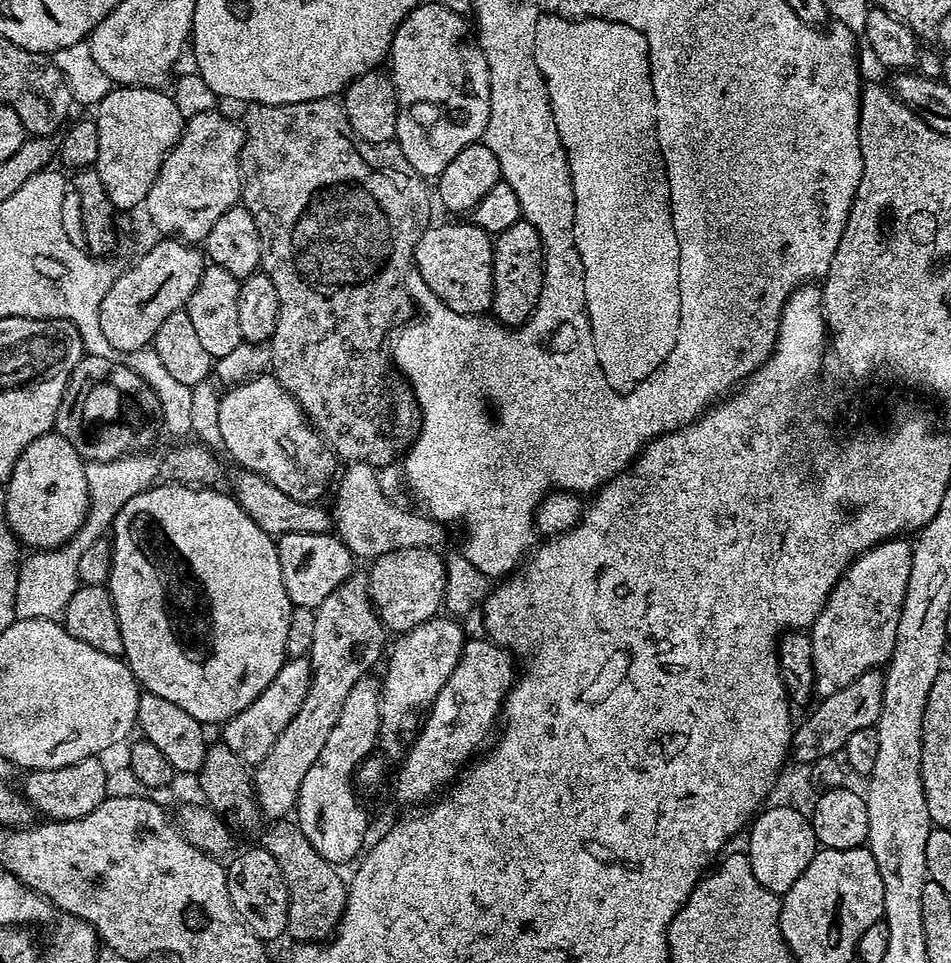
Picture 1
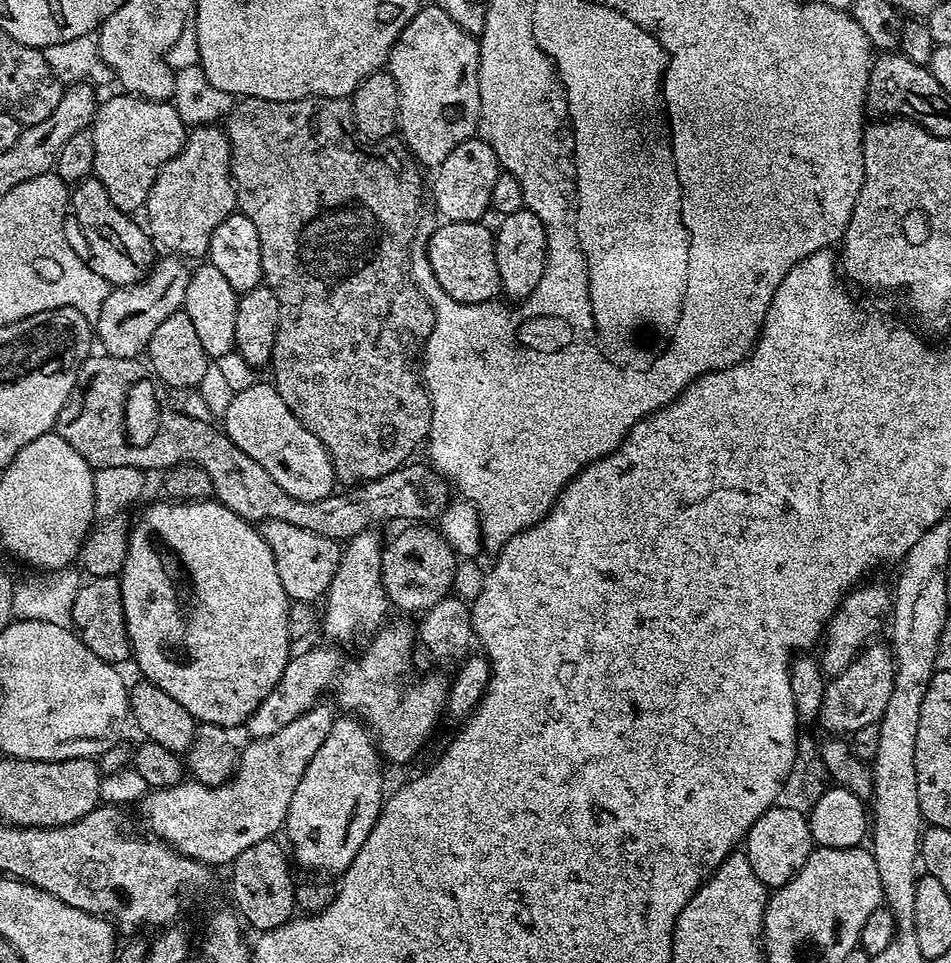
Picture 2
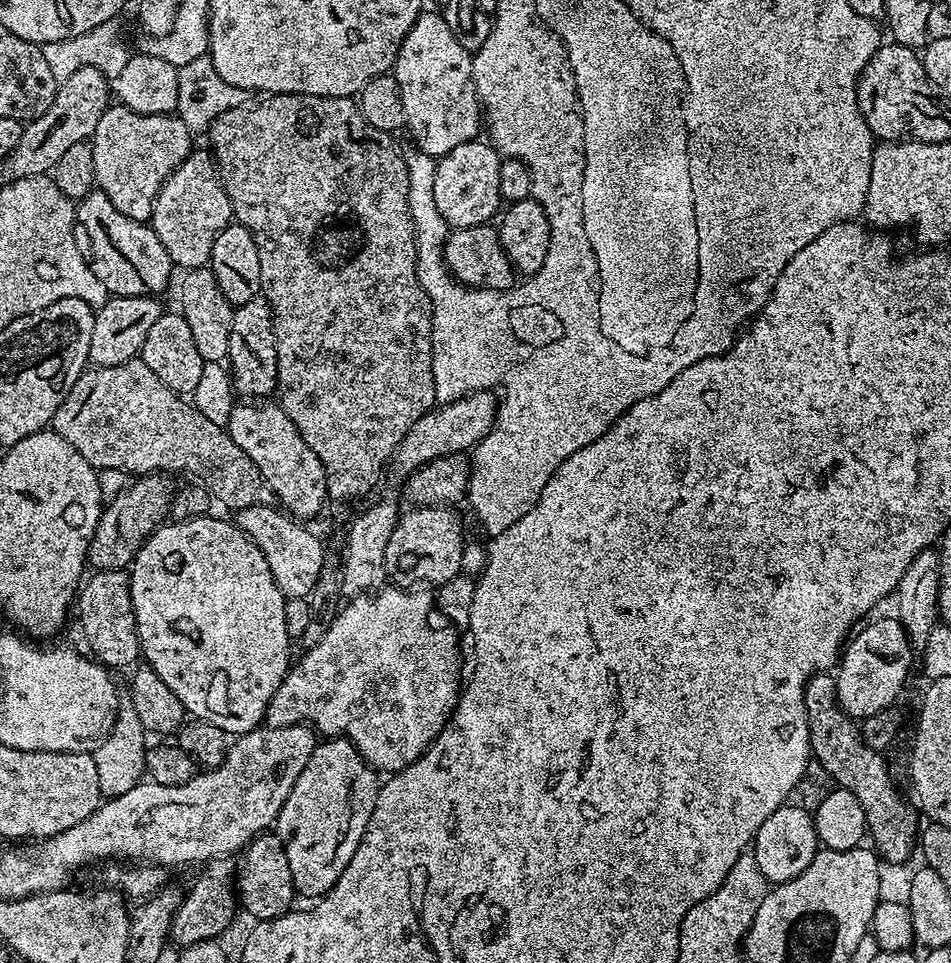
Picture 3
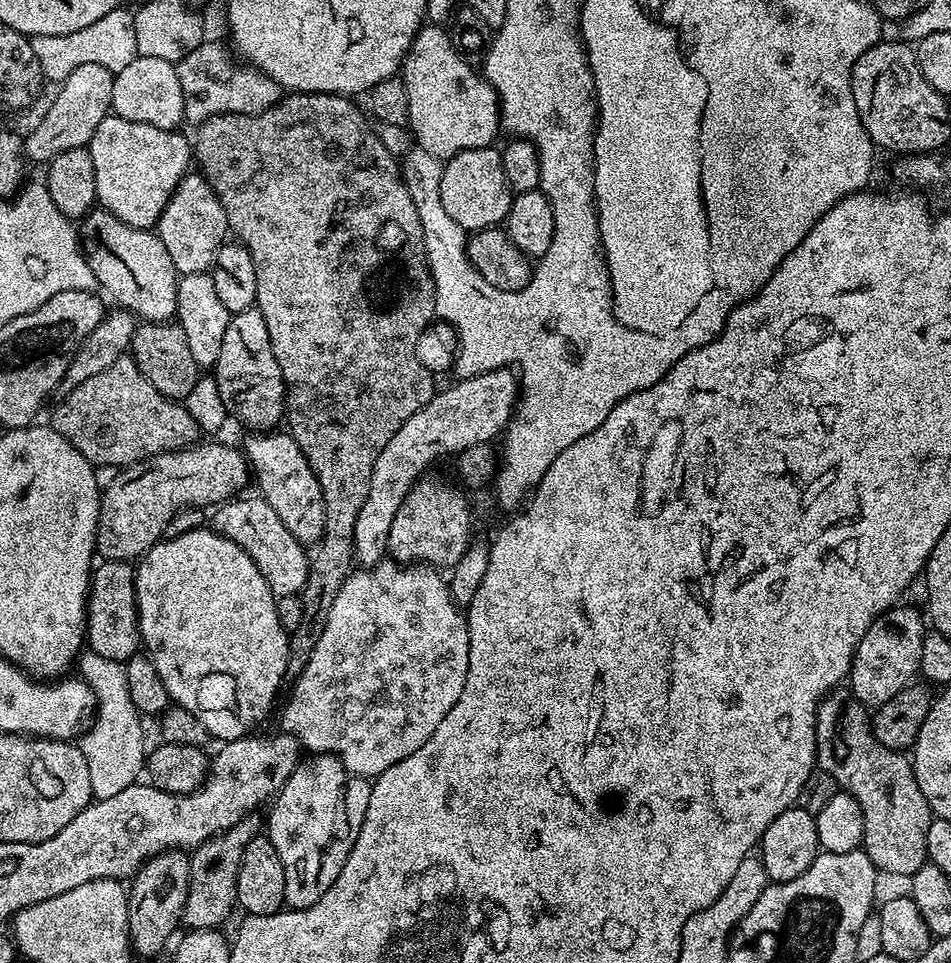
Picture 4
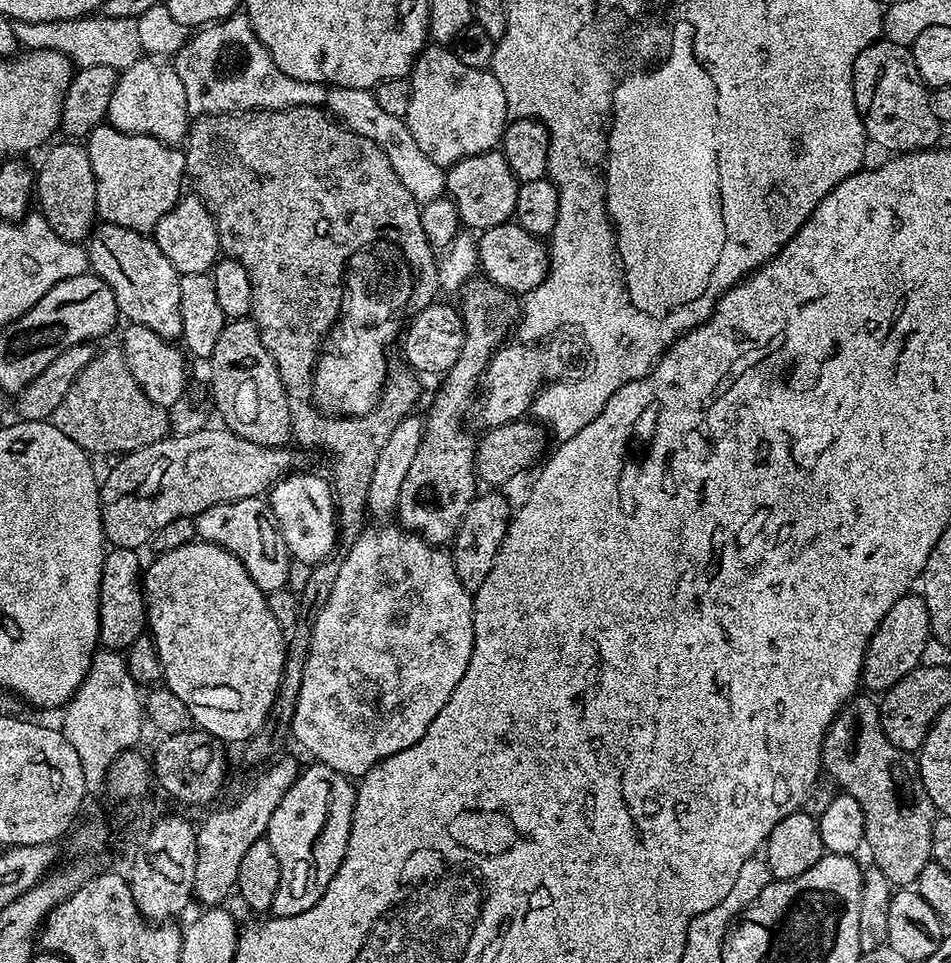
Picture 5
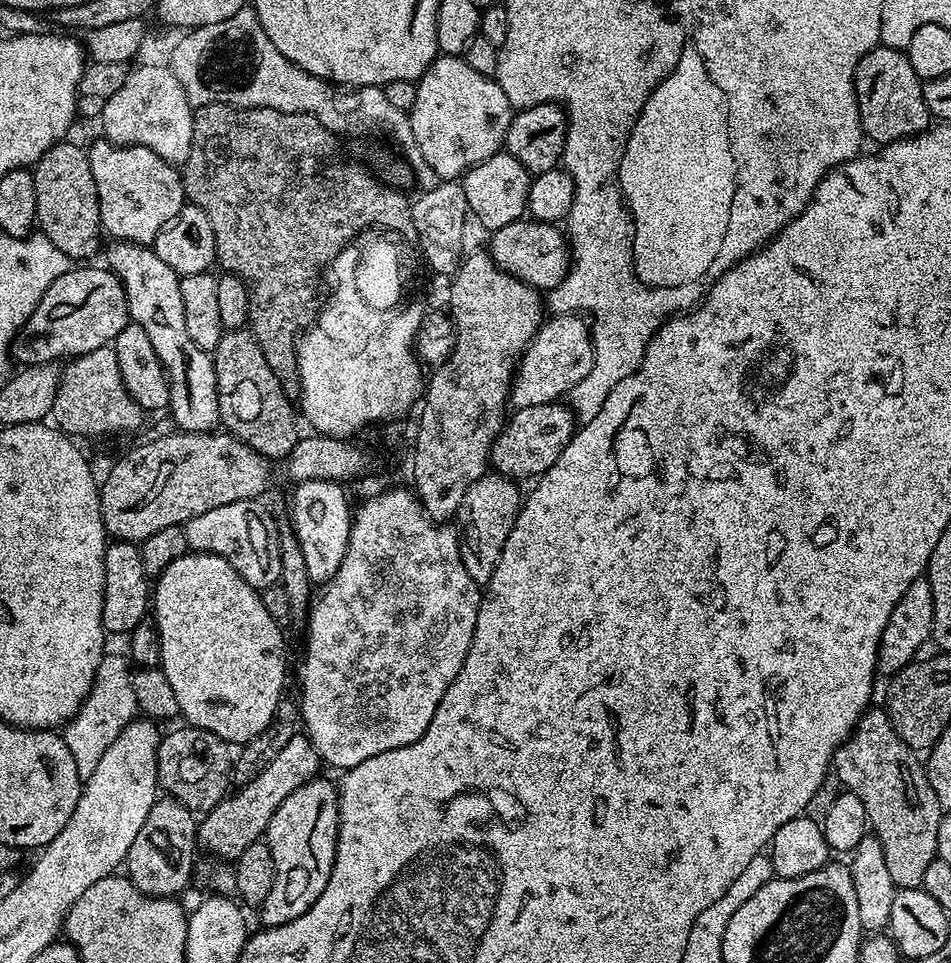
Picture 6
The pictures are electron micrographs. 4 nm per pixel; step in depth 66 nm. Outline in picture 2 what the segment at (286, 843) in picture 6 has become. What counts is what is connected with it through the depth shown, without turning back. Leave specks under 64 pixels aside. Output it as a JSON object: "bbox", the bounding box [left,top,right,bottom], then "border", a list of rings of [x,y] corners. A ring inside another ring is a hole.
{"bbox":[284,714,386,872],"border":[[[348,714],[341,717],[333,719],[326,742],[310,758],[310,766],[306,766],[306,774],[302,774],[302,782],[298,782],[294,798],[290,798],[290,810],[284,819],[295,863],[312,872],[345,872],[372,833],[386,799],[379,772],[382,757],[372,733],[359,719]]]}

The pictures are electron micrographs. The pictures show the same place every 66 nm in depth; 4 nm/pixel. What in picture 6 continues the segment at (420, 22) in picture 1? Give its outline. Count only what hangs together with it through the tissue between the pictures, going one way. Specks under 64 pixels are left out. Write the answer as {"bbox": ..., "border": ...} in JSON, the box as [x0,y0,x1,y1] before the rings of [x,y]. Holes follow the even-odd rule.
{"bbox":[410,55,514,181],"border":[[[437,55],[416,85],[410,117],[415,141],[441,181],[455,181],[504,148],[514,109],[491,76],[478,74],[458,56]]]}

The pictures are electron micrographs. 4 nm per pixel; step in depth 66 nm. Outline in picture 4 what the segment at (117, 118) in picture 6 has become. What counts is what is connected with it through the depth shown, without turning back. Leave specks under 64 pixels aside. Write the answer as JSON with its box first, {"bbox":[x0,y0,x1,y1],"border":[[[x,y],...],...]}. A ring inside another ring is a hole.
{"bbox":[112,56,185,130],"border":[[[138,56],[130,62],[121,72],[115,73],[114,98],[112,99],[112,112],[115,115],[126,118],[130,122],[146,122],[150,126],[158,126],[162,130],[176,130],[185,123],[183,94],[178,74],[177,65],[170,62],[162,62],[162,58],[146,58]]]}

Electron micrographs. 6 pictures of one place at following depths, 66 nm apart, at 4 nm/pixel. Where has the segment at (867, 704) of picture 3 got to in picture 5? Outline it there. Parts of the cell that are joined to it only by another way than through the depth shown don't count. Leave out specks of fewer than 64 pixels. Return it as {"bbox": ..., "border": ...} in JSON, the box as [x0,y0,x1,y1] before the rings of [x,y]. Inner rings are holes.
{"bbox":[862,594,931,694],"border":[[[909,594],[898,598],[898,602],[894,602],[894,606],[886,610],[886,618],[882,618],[878,630],[874,630],[874,634],[868,640],[862,673],[863,687],[868,687],[869,693],[883,694],[899,680],[906,678],[906,674],[921,667],[931,636],[930,614],[926,610],[923,595]]]}

